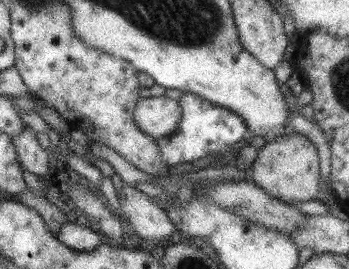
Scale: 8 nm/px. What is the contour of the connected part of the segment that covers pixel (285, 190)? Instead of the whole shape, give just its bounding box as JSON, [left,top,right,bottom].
[250,133,320,204]

